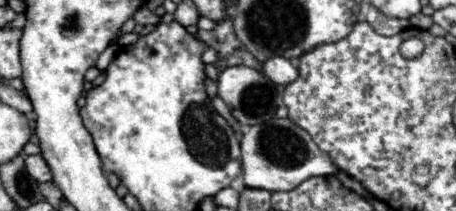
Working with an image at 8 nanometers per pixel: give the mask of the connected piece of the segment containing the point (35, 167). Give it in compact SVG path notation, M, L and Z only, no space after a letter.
M26 155L24 161L26 161L26 171L28 171L36 181L40 181L40 183L52 181L52 171L50 171L50 167L48 167L48 163L44 161L42 155Z

